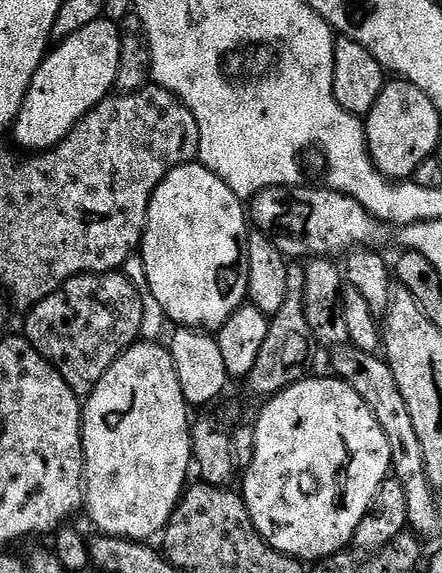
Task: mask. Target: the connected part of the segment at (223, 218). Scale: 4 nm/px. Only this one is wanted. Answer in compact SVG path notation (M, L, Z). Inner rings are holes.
M198 163L189 165L179 165L175 169L170 169L163 177L162 183L153 191L149 211L147 212L147 222L143 228L143 239L141 242L141 256L145 263L145 275L149 279L149 291L157 303L161 303L163 314L168 322L179 327L186 327L196 331L218 331L219 328L233 315L240 305L247 301L247 239L249 236L249 213L244 202L213 171L209 171L205 166Z

